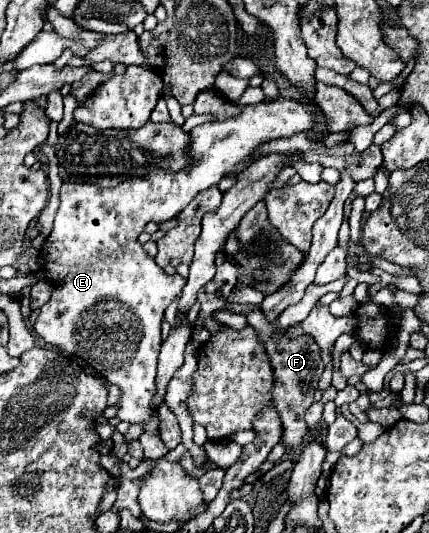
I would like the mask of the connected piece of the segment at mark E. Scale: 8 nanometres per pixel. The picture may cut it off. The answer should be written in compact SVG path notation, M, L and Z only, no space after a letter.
M276 98L274 102L262 102L256 106L246 106L246 110L224 122L206 122L192 128L188 142L188 166L184 170L152 170L142 178L128 178L114 188L98 188L92 184L74 184L64 182L60 190L60 208L54 218L54 228L46 238L46 244L40 256L40 268L52 278L52 296L40 308L40 316L34 324L34 330L48 344L68 352L78 354L94 370L98 370L108 382L120 386L122 398L118 402L118 418L130 424L144 424L144 432L160 434L160 416L158 410L152 408L152 396L156 394L156 356L160 352L160 324L164 318L164 310L168 304L182 292L186 280L178 274L166 276L166 272L150 258L142 246L138 244L138 236L142 234L148 222L164 222L172 220L182 212L198 192L208 186L218 184L226 174L230 174L238 162L244 162L256 146L264 142L272 142L278 138L294 136L296 132L306 132L314 128L314 124L322 122L324 114L312 100L292 100L292 98Z

